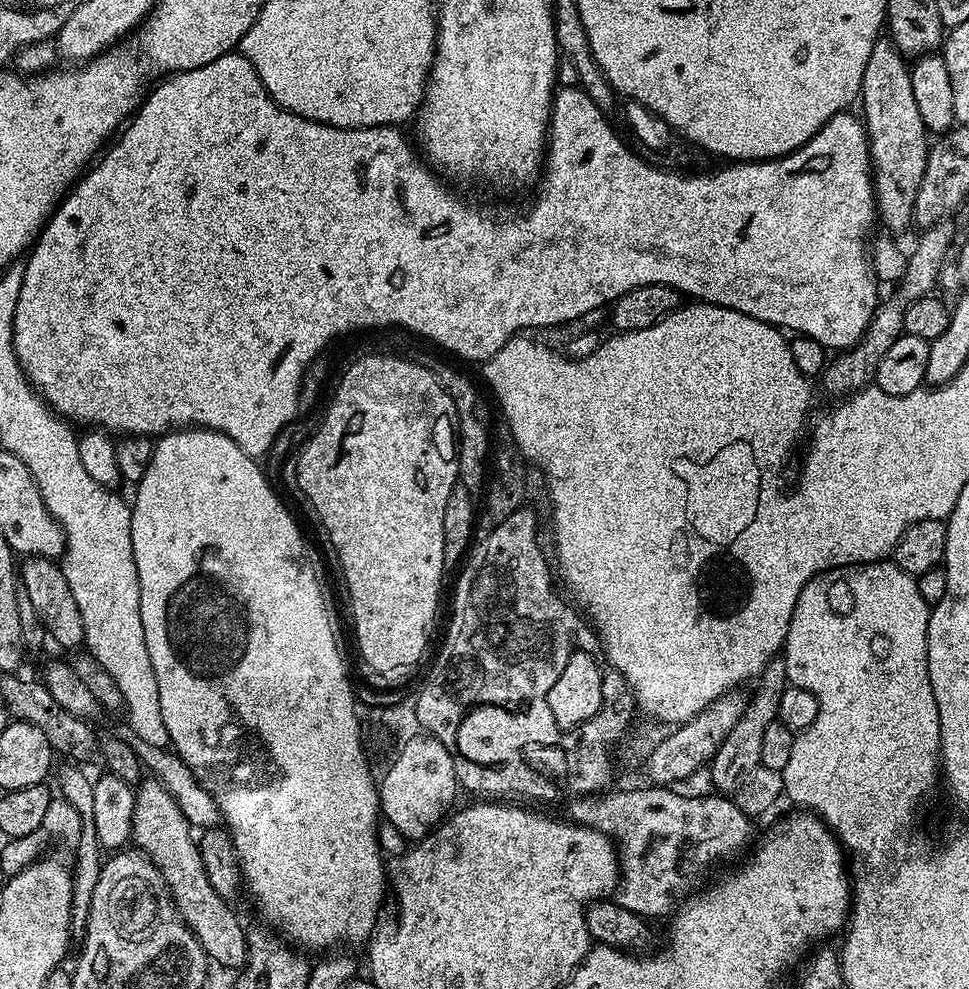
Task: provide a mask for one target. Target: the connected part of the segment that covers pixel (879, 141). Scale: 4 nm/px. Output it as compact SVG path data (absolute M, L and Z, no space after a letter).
M881 38L870 50L870 62L866 62L862 101L862 120L870 137L870 155L874 169L874 195L881 215L892 228L904 228L913 223L912 211L930 155L930 140L918 105L911 89L911 71L900 57L901 49L892 38Z

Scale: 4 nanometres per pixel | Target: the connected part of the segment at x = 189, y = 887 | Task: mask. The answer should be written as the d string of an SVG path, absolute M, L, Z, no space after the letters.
M155 778L145 779L139 787L132 815L131 839L135 847L146 853L158 866L172 891L180 916L198 938L209 961L213 965L221 964L224 968L244 968L246 961L240 957L240 939L246 935L246 929L232 913L233 907L229 901L221 900L218 894L214 894L214 886L210 886L210 878L202 862L199 843L194 836L192 840L192 835L193 829L166 789Z

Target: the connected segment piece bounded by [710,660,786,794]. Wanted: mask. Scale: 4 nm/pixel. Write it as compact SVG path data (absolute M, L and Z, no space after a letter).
M772 661L759 677L758 684L762 687L757 690L756 697L751 698L745 713L733 729L729 732L725 741L710 761L712 768L712 784L717 793L735 794L740 789L742 782L755 768L760 767L760 755L762 754L762 734L766 726L770 726L777 719L779 710L780 693L786 687L786 677L779 661Z

